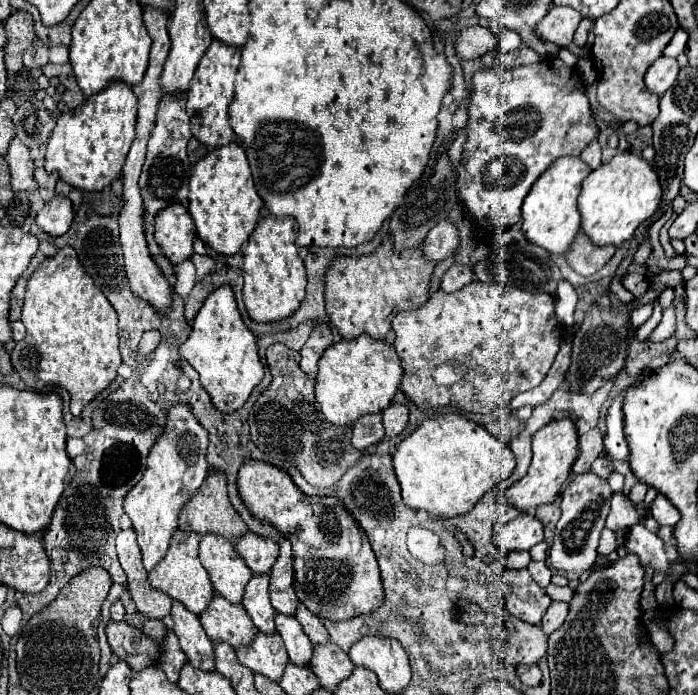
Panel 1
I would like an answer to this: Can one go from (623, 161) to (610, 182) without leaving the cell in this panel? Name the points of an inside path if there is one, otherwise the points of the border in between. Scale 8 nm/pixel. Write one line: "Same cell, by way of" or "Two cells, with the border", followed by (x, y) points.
Same cell, by way of (617, 173)

